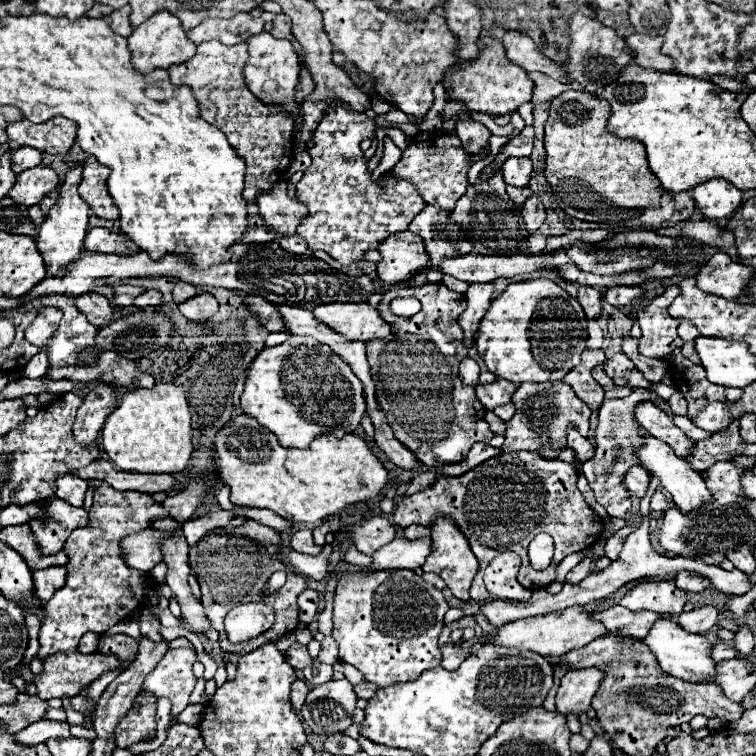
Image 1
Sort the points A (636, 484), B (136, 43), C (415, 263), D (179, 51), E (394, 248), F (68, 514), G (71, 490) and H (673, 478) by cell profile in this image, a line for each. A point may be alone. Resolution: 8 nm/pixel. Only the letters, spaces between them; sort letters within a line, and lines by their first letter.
A
B D
C E
F
G
H

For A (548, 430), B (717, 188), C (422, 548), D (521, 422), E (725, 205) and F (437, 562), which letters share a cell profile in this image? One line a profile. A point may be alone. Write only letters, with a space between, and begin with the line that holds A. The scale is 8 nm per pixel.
A D
B E
C
F

